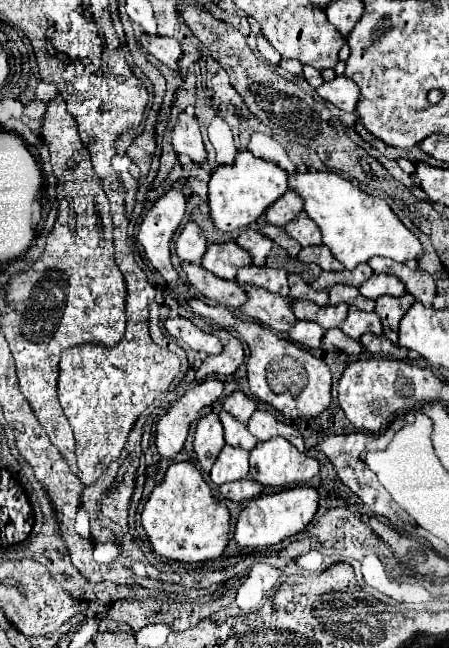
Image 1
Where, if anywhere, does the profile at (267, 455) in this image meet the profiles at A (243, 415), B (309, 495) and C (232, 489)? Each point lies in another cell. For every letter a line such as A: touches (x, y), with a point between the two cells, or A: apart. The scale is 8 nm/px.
A: apart
B: touches (298, 484)
C: touches (257, 481)

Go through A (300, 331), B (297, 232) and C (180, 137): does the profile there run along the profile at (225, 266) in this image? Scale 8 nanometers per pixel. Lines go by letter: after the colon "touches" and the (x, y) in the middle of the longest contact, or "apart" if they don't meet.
A: apart
B: apart
C: apart

